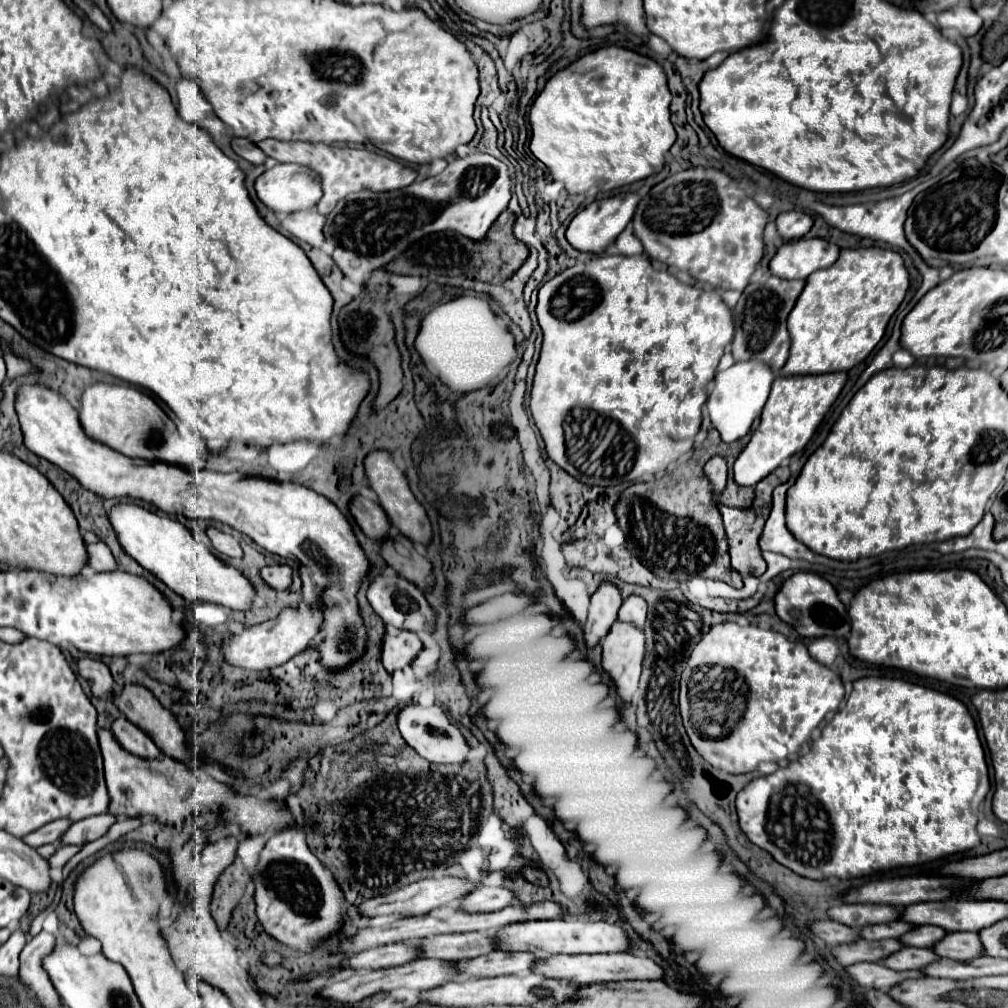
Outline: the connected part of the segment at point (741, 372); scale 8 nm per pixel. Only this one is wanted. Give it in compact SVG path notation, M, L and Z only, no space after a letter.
M760 361L734 363L730 369L716 373L714 391L712 391L706 407L710 411L712 425L718 429L724 443L738 441L740 437L744 437L750 431L752 421L760 415L760 411L768 399L772 381L774 381L772 369L768 369L768 365L764 365Z

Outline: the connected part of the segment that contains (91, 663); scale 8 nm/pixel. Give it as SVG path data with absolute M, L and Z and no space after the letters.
M80 659L78 661L78 673L82 679L88 679L90 691L96 699L110 699L114 693L114 679L110 675L110 669L102 661L94 659Z

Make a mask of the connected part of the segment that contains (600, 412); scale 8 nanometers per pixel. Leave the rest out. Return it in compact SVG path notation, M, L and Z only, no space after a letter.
M600 255L588 263L576 263L574 267L542 283L538 291L536 315L544 333L544 341L542 341L542 353L536 365L536 375L530 391L530 411L546 443L546 453L556 465L560 465L568 475L572 475L574 479L586 485L608 487L618 483L640 481L646 475L656 475L658 471L664 471L680 455L692 449L694 437L700 431L702 405L706 403L706 397L708 397L706 385L714 377L718 361L724 355L724 347L732 341L732 335L734 335L732 311L718 293L686 285L678 281L674 275L670 275L668 271L656 271L650 265L646 255L634 255L634 257Z

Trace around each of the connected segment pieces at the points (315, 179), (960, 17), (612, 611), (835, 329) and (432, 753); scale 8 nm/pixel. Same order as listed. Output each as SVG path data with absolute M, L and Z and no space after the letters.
M276 163L272 169L266 169L258 179L256 179L256 193L258 199L274 213L278 215L290 215L296 211L312 209L322 197L322 181L316 171L304 165L286 165L286 163Z
M954 7L954 9L948 9L944 13L938 15L938 25L940 29L958 29L964 37L970 37L970 35L976 35L978 29L982 27L982 19L978 17L978 13L970 7Z
M602 583L598 591L590 599L588 621L584 623L584 643L588 649L600 645L600 641L608 635L608 629L618 617L618 609L622 605L622 597L616 585Z
M880 247L842 249L838 261L832 267L820 269L806 279L806 287L800 293L792 313L788 315L788 333L792 339L792 347L786 365L780 369L780 375L850 371L854 365L862 363L884 337L886 325L894 315L894 311L900 307L908 291L908 285L910 277L900 253Z
M410 705L398 715L398 729L404 737L404 741L426 761L430 763L464 763L466 755L470 751L470 745L466 743L464 735L460 733L458 725L454 725L448 715L442 711L440 705L420 707Z

